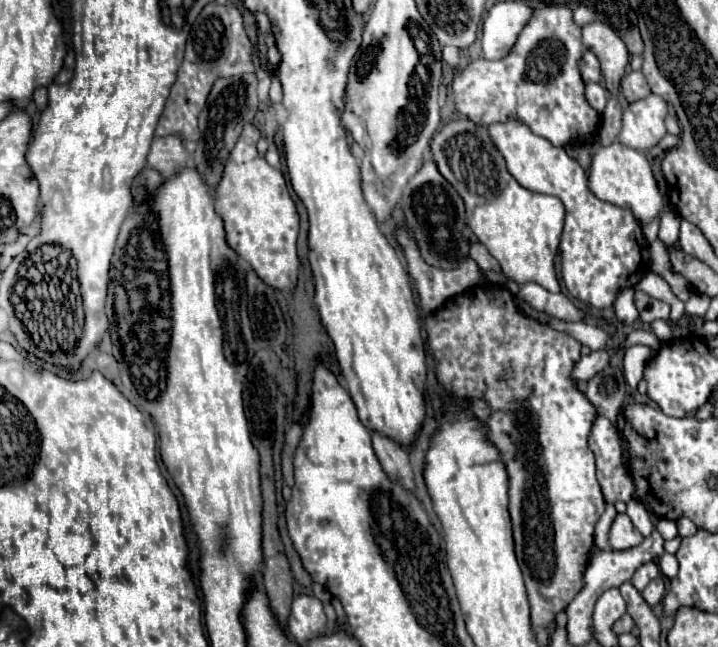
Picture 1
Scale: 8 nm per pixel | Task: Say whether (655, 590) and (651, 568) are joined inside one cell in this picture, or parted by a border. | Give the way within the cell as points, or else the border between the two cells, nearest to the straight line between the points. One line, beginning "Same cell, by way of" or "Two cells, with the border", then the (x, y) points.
Two cells, with the border (641, 592), (643, 592), (643, 589), (645, 589), (645, 587), (653, 579), (656, 579), (658, 576), (662, 574)

